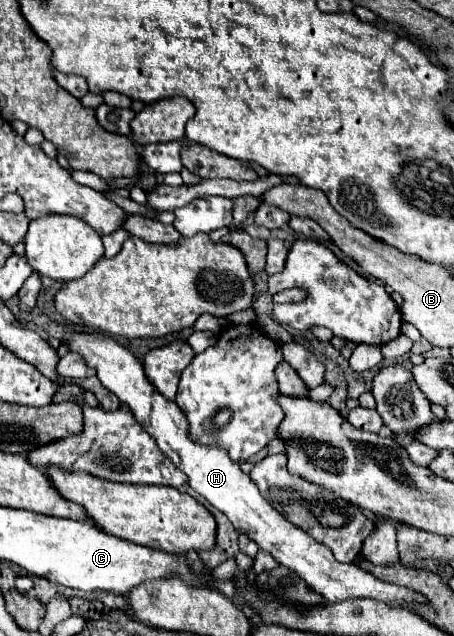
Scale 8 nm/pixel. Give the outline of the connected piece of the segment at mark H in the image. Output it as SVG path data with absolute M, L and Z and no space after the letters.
M99 332L67 334L67 340L63 340L63 344L69 348L69 352L79 352L85 358L85 364L97 370L97 378L101 380L103 388L113 392L125 406L129 406L133 416L137 416L137 422L157 440L161 452L167 458L171 458L171 462L181 472L187 474L189 486L197 494L201 494L211 506L221 510L239 534L249 536L261 550L269 552L279 564L297 572L313 590L321 592L321 596L327 602L347 598L377 598L389 606L399 606L407 610L411 610L411 604L425 604L425 600L421 600L421 596L417 596L415 592L409 592L409 588L379 580L367 570L359 568L357 564L337 562L329 548L317 544L307 532L303 532L295 524L289 524L289 520L285 520L259 494L259 488L249 478L249 474L245 474L223 448L199 444L189 436L189 422L183 410L173 400L167 400L157 392L157 388L147 380L141 360L137 360L129 348L121 346L111 336Z

